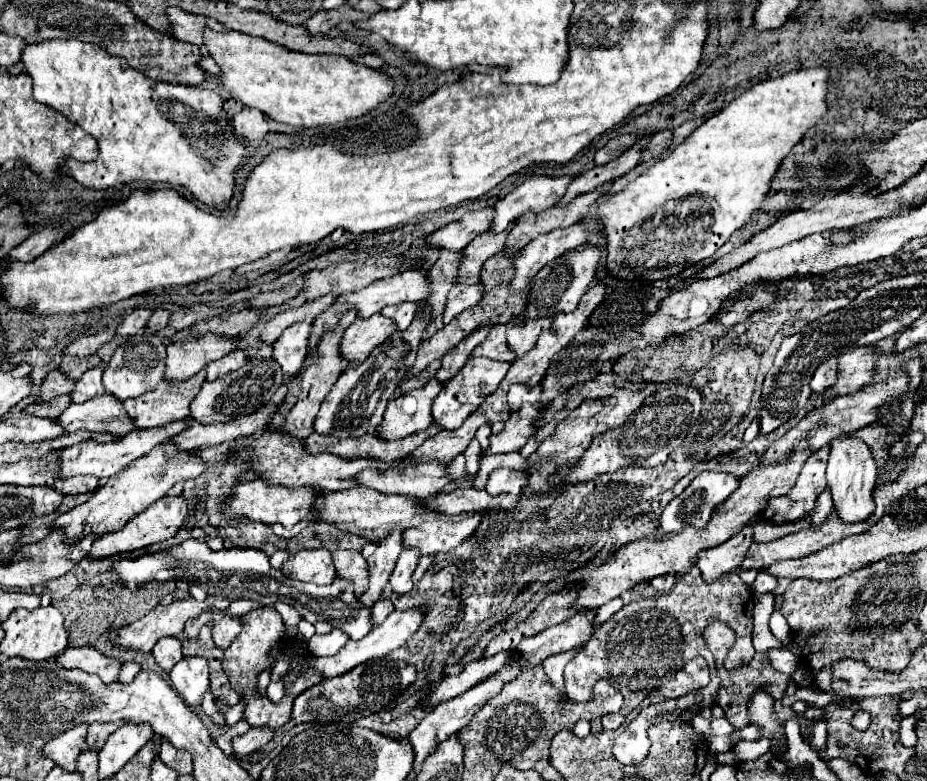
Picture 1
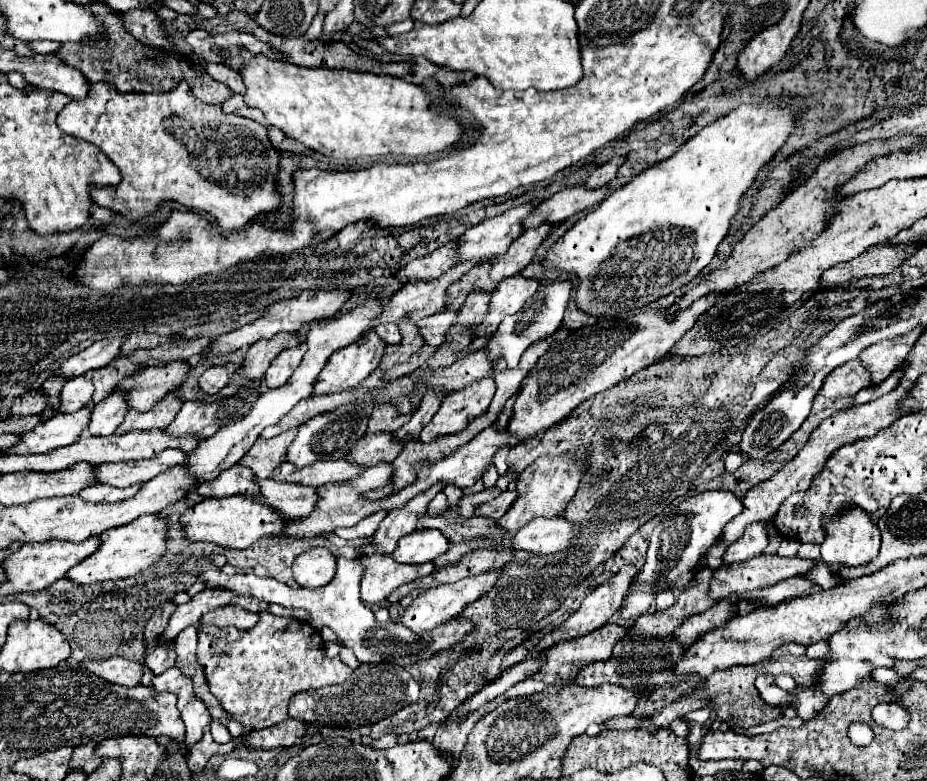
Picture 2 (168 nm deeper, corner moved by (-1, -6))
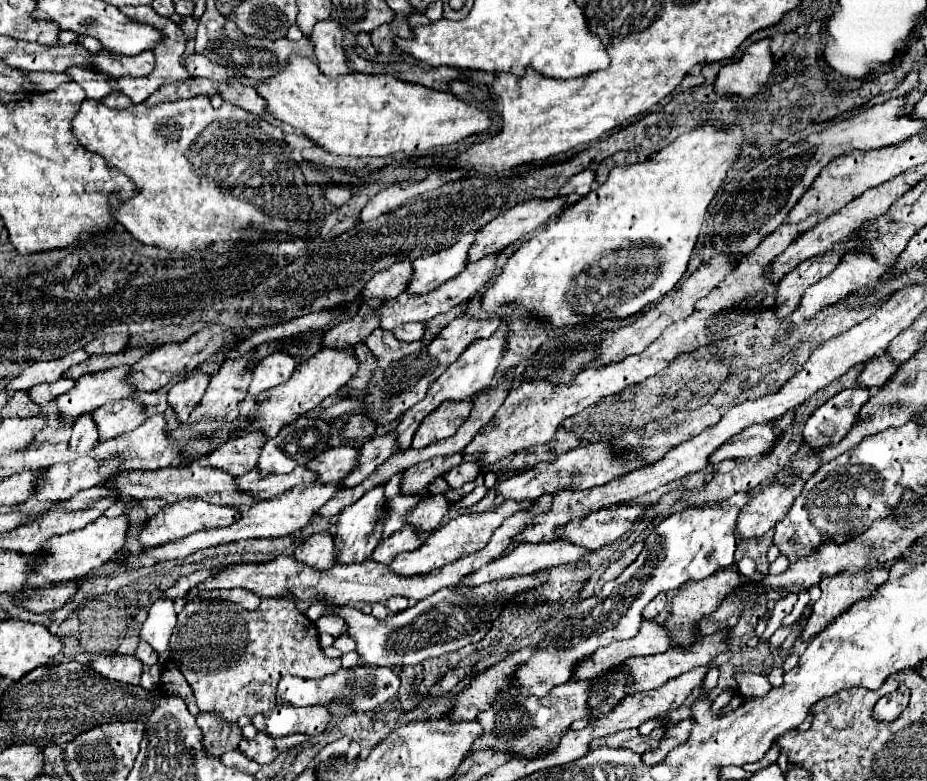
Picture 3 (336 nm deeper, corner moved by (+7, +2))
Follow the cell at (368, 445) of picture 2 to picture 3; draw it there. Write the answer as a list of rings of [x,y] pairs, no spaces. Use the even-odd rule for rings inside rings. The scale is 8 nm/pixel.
[[[338,446],[320,452],[306,466],[316,472],[318,482],[338,482],[356,466],[358,448],[356,446]]]

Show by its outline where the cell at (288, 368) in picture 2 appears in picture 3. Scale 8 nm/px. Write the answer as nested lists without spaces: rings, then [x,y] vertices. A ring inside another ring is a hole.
[[[274,352],[268,358],[264,358],[252,372],[252,382],[248,388],[248,394],[256,396],[268,388],[274,388],[278,384],[288,382],[296,368],[296,360],[286,352]]]

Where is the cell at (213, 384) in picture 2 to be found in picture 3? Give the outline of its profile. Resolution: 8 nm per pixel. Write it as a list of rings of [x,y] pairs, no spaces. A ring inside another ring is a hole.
[[[190,374],[186,380],[174,384],[168,392],[168,406],[174,408],[178,422],[188,422],[190,412],[194,410],[194,406],[200,402],[206,386],[208,386],[210,376],[208,374]]]

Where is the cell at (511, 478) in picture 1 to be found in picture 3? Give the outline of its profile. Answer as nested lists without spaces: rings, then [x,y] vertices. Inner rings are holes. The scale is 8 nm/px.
[[[430,494],[412,508],[412,512],[406,516],[406,524],[420,532],[432,532],[448,514],[448,506],[450,502],[446,500],[446,496]]]

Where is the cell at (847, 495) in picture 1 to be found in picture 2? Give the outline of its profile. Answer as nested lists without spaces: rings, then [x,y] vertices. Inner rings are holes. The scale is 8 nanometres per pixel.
[[[860,506],[840,508],[834,516],[824,516],[822,522],[826,532],[822,542],[822,560],[828,562],[834,570],[840,564],[848,564],[848,566],[866,564],[878,554],[880,548],[878,526],[872,522],[872,518],[868,518],[868,514],[864,514],[864,510],[860,510]]]

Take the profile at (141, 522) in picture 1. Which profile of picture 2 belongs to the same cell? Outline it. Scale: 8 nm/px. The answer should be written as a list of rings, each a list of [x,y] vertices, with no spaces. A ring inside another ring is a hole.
[[[140,516],[132,520],[130,524],[116,526],[114,530],[106,530],[100,534],[102,546],[88,556],[84,562],[76,564],[68,570],[68,576],[78,584],[96,584],[106,580],[120,580],[134,576],[146,568],[150,568],[154,562],[160,562],[160,558],[166,554],[166,532],[168,532],[168,520],[154,516]]]

